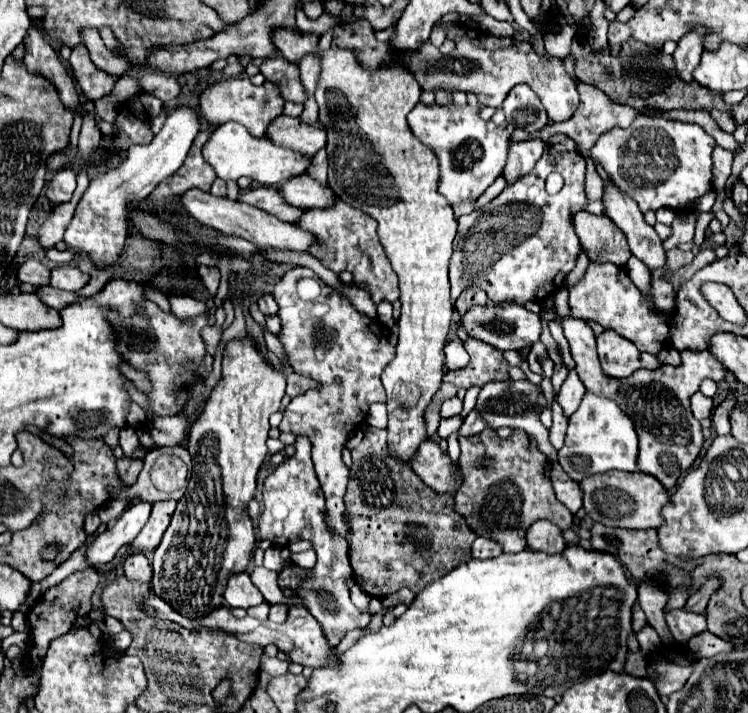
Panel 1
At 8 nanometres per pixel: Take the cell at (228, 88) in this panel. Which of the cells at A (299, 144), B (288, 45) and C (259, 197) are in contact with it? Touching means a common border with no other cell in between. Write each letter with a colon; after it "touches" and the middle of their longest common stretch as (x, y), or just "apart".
A: touches (269, 123)
B: apart
C: apart

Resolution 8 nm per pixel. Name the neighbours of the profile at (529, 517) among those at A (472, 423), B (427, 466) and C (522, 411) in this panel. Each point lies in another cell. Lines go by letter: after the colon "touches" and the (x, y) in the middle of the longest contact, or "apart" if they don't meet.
A: touches (474, 434)
B: touches (463, 479)
C: touches (535, 438)

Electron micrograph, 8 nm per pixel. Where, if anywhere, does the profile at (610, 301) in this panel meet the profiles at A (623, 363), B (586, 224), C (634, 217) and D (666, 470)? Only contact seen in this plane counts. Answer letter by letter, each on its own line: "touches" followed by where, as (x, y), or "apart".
A: touches (630, 341)
B: touches (608, 262)
C: touches (665, 263)
D: touches (578, 317)

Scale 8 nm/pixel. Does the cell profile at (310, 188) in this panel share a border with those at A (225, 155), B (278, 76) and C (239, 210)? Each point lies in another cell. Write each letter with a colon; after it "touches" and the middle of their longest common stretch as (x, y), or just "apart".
A: touches (292, 177)
B: apart
C: apart

